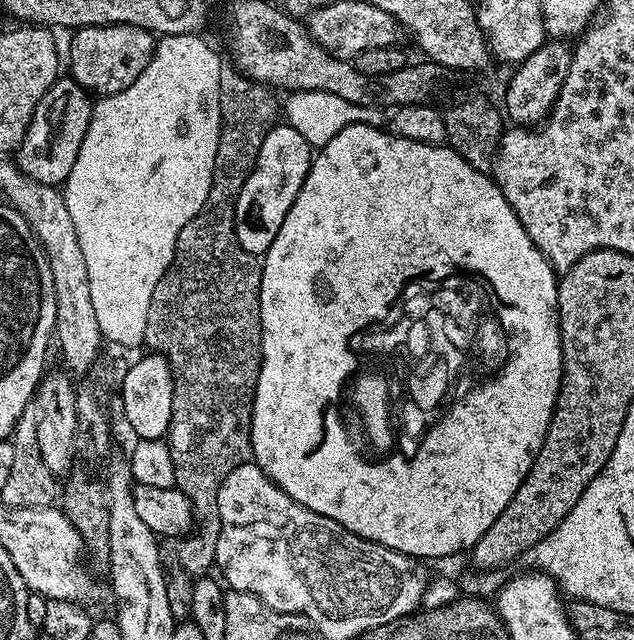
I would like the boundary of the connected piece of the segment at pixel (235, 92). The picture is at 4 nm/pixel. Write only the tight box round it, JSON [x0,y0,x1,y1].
[152,65,281,619]

